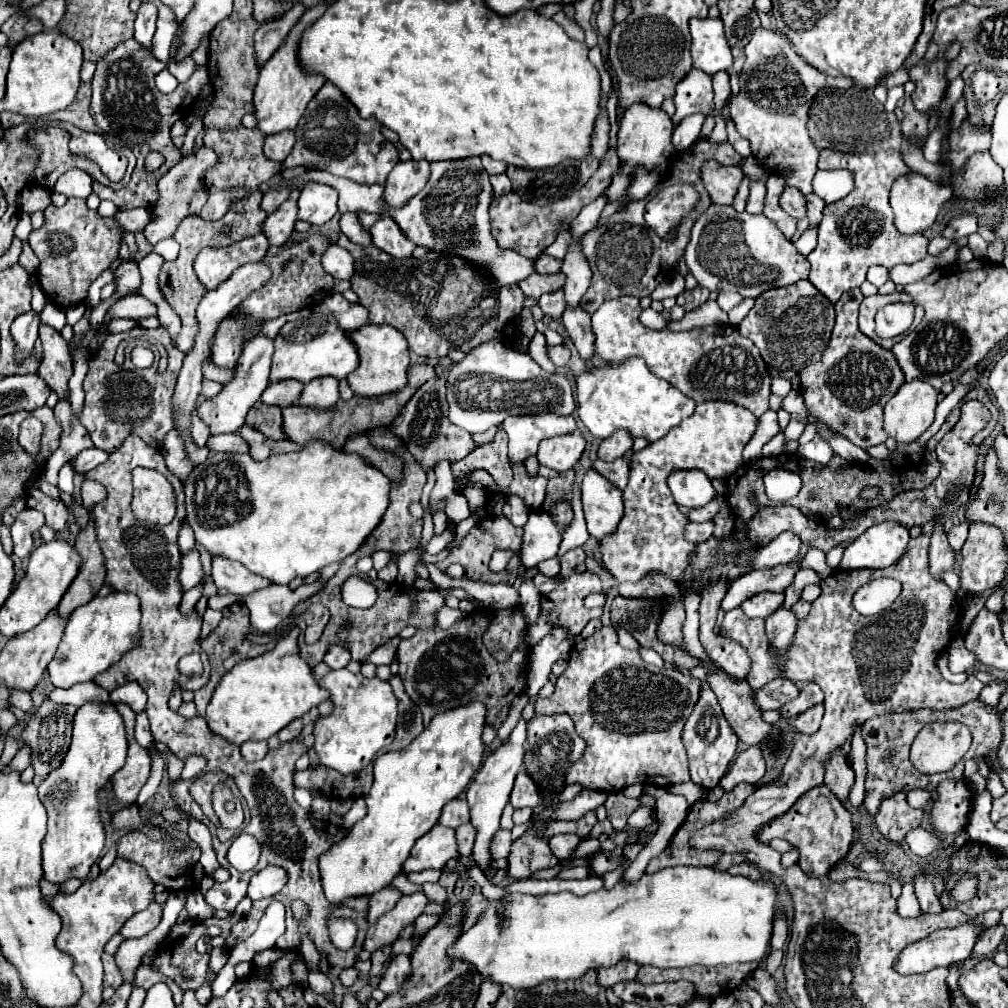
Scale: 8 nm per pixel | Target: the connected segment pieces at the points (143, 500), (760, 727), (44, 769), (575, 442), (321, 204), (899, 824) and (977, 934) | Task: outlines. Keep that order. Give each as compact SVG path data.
M136 468L134 476L134 496L130 502L132 514L138 520L154 522L166 526L176 514L174 492L166 476L156 470Z
M724 672L710 674L708 684L714 690L714 694L718 696L722 712L724 712L728 724L732 726L732 730L738 734L738 740L746 746L758 746L758 748L772 744L772 752L776 754L776 758L780 758L782 750L784 750L784 732L762 720L762 712L756 704L756 696L754 696L754 690L750 688L750 684L748 682L730 682L730 678L726 678Z
M44 700L44 704L32 714L30 722L20 734L20 740L32 748L32 766L36 770L36 784L40 784L50 770L60 768L60 764L66 758L66 752L70 748L70 738L72 738L72 720L74 720L74 706L68 704L56 704L52 700Z
M580 430L566 436L554 436L542 440L538 448L538 462L556 472L570 470L584 452L584 436Z
M308 182L300 188L298 218L310 224L324 224L338 212L338 192L320 182Z
M896 792L890 798L886 798L874 816L874 822L878 824L878 830L892 842L902 842L910 828L920 826L924 818L922 810L914 810L906 802L904 792Z
M966 922L958 928L946 928L946 930L936 930L934 934L914 942L912 946L908 946L906 950L902 950L902 954L898 956L898 964L894 966L900 974L924 974L928 970L932 970L934 966L950 966L954 962L966 960L974 948L974 944L984 936L984 932L988 932L990 926L986 924L978 924L978 922Z

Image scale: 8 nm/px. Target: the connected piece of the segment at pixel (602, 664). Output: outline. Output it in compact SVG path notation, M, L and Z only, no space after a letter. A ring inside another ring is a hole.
M602 626L590 638L578 640L570 650L568 668L558 676L556 690L550 698L538 698L534 702L536 714L568 712L576 724L578 736L586 742L588 762L574 762L566 772L566 786L580 784L582 788L620 792L632 784L654 784L672 786L690 780L686 748L682 746L680 734L686 718L692 714L694 702L698 700L700 680L684 676L674 668L656 668L646 664L638 652L626 650L618 644L612 626Z

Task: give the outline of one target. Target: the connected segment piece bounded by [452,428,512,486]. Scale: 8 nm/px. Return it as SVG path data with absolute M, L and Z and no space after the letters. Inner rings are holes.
M500 428L496 432L494 442L478 446L478 450L468 454L462 462L452 464L454 476L462 476L476 468L484 468L490 472L490 476L494 478L494 482L498 486L508 486L512 482L512 470L510 470L510 462L508 462L508 446L506 444L508 444L506 432Z

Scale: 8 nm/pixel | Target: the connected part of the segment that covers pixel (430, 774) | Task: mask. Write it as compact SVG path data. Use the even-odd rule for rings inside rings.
M478 702L436 714L430 726L410 746L406 746L400 752L388 752L376 758L374 784L366 796L366 806L368 806L366 816L358 820L340 842L332 844L330 850L326 850L320 856L320 878L322 878L326 900L330 900L332 904L340 904L346 898L374 894L390 886L392 880L404 872L402 866L408 860L416 840L422 838L426 832L430 832L430 828L438 822L444 804L458 798L466 790L476 770L480 768L486 752L480 738L484 728L484 714L486 714L486 708Z

